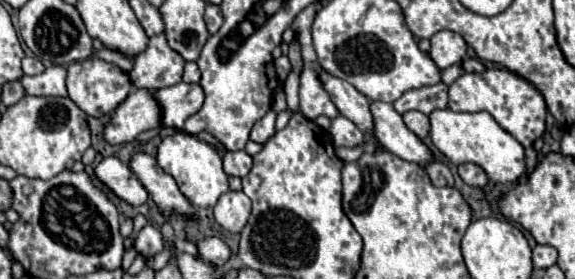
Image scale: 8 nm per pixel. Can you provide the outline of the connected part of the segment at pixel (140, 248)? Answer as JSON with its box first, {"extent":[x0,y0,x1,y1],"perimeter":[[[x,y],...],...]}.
{"extent":[135,225,164,256],"perimeter":[[[145,225],[135,240],[136,251],[143,256],[154,256],[164,249],[163,243],[158,243],[159,231],[151,225]]]}

